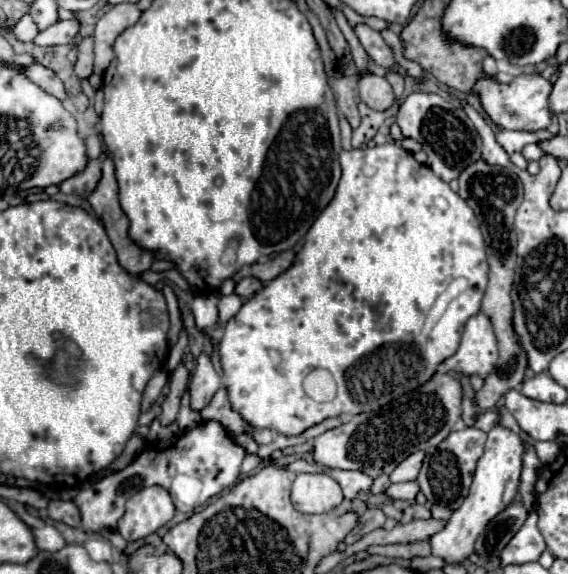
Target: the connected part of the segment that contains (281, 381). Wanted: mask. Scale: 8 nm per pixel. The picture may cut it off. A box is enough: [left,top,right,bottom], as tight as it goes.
[218,142,488,436]

